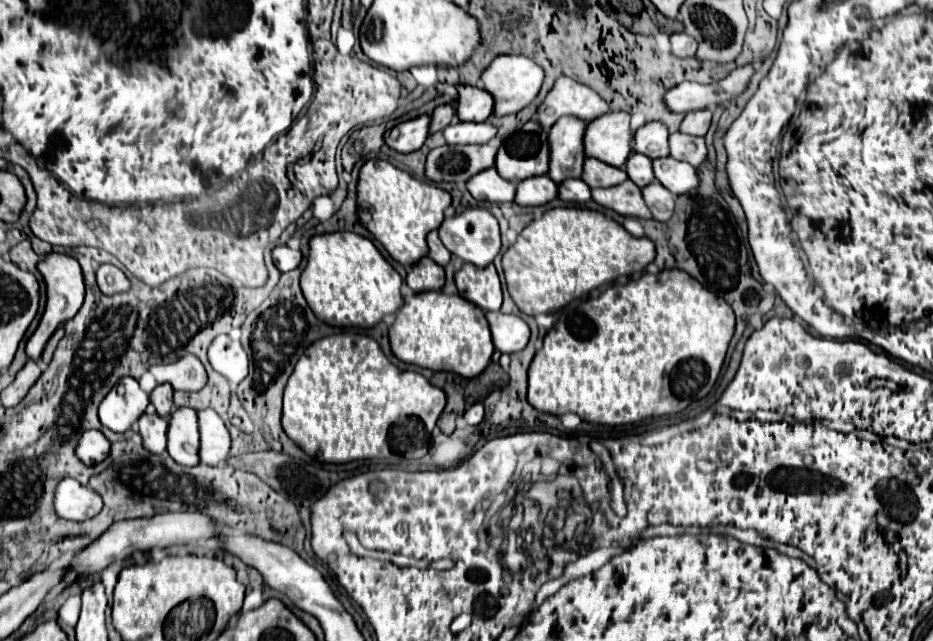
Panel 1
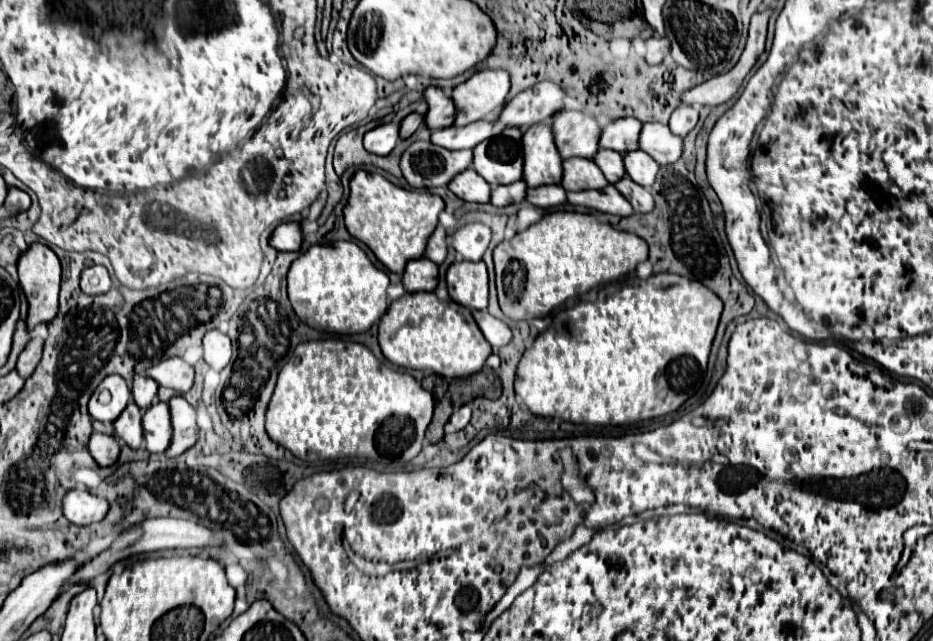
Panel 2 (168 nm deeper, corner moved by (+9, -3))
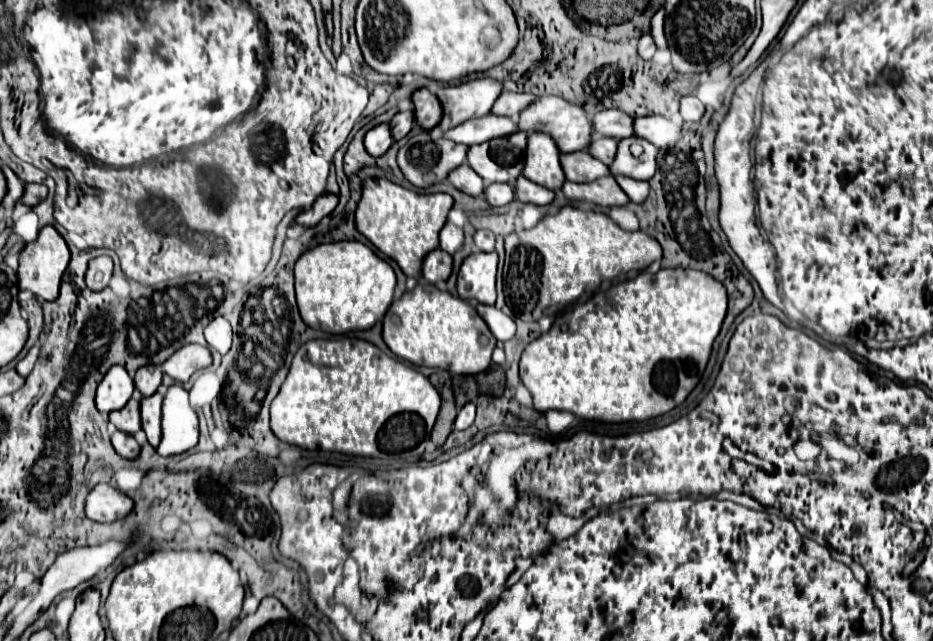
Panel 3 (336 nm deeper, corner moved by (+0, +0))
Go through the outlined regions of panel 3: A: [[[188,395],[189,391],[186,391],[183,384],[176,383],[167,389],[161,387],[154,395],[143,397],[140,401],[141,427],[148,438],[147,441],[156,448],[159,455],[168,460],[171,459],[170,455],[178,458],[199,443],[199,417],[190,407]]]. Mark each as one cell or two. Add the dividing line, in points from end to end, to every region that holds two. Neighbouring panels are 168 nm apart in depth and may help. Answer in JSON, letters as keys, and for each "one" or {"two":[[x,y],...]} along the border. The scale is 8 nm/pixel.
{"A":{"two":[[166,389],[161,405],[161,436],[156,448]]}}

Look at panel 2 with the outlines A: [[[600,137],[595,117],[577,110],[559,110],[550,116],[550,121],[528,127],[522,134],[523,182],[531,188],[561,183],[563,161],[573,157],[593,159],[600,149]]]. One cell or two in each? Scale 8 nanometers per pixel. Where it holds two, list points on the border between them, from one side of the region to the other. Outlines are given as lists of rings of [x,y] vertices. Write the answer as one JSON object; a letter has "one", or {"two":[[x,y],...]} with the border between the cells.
{"A":{"two":[[550,121],[552,140],[563,160]]}}

